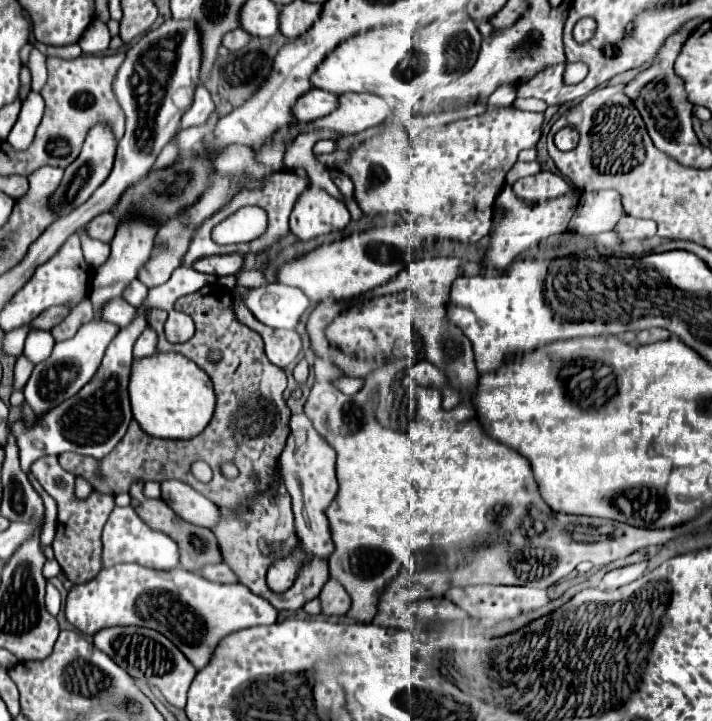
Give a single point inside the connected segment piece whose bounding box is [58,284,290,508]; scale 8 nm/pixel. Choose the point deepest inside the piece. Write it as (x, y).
(249, 404)

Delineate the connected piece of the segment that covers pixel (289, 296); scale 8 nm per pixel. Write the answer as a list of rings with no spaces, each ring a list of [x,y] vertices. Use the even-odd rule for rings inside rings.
[[[264,284],[252,290],[240,288],[240,292],[252,314],[270,328],[294,330],[300,316],[310,306],[308,298],[304,298],[300,290],[292,290],[290,286]]]

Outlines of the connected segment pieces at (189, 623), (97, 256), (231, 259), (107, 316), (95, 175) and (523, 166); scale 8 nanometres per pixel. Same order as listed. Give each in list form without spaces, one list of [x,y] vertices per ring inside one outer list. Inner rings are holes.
[[[116,564],[112,568],[104,568],[94,580],[72,586],[68,590],[68,600],[66,600],[66,620],[82,634],[94,636],[98,630],[110,626],[146,626],[162,632],[170,642],[174,642],[182,650],[182,654],[194,664],[196,670],[202,670],[210,662],[216,644],[226,634],[250,626],[274,624],[276,616],[278,610],[274,610],[274,606],[268,604],[264,598],[250,592],[244,584],[210,582],[184,568],[152,570],[136,564]]]
[[[84,228],[80,232],[80,240],[82,240],[82,252],[84,252],[84,258],[86,262],[92,266],[92,268],[98,268],[102,266],[110,255],[110,244],[100,242],[100,240],[92,240]]]
[[[216,254],[196,260],[192,268],[212,276],[230,276],[242,268],[242,262],[244,262],[242,254]]]
[[[112,298],[102,306],[100,316],[106,322],[112,322],[122,328],[122,326],[128,326],[128,322],[132,322],[132,318],[136,316],[136,308],[130,306],[124,298]]]
[[[100,122],[100,124],[92,126],[92,130],[86,136],[86,142],[84,142],[80,156],[76,158],[76,162],[72,162],[72,166],[66,168],[60,188],[50,198],[50,206],[58,216],[70,214],[76,206],[84,204],[92,196],[92,190],[96,190],[96,186],[100,186],[100,182],[104,182],[104,178],[108,178],[108,174],[114,166],[116,146],[118,146],[118,140],[116,140],[116,136],[108,124]]]
[[[516,162],[510,172],[506,174],[506,184],[514,184],[518,178],[522,176],[532,176],[540,170],[540,164],[538,162]]]

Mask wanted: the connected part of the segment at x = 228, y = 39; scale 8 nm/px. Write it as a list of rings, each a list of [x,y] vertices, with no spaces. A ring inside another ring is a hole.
[[[242,28],[232,30],[232,32],[224,34],[224,38],[222,38],[222,44],[224,44],[228,50],[240,50],[240,48],[244,48],[248,42],[250,42],[250,34],[246,34]]]

